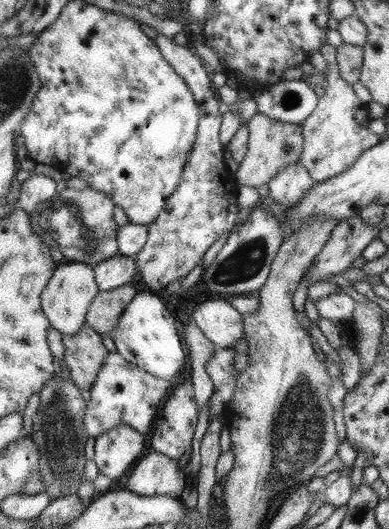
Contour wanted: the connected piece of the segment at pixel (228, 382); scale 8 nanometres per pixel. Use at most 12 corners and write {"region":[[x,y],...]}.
{"region":[[215,347],[206,372],[214,383],[209,419],[225,413],[235,391],[233,348]]}

